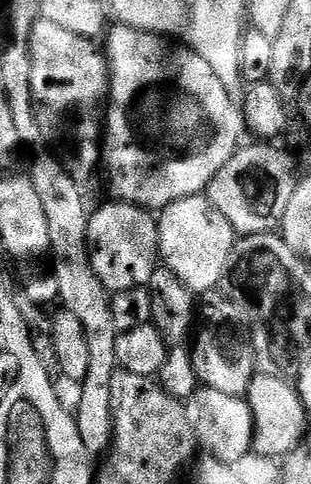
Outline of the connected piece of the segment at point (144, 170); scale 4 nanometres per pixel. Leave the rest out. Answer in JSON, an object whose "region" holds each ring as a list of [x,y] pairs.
{"region":[[[116,24],[106,34],[105,56],[109,66],[109,110],[105,115],[105,169],[111,176],[114,196],[128,205],[162,211],[177,199],[198,197],[244,144],[242,108],[225,91],[217,71],[186,47],[166,49],[158,33]]]}

